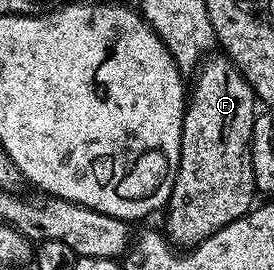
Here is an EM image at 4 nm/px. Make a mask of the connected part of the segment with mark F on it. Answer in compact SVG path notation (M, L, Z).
M224 55L207 58L195 79L182 120L176 182L164 215L167 240L180 249L194 248L249 213L258 193L253 156L254 120L258 114L254 89Z

